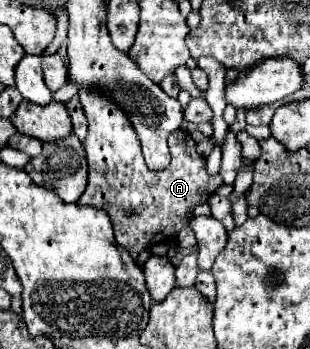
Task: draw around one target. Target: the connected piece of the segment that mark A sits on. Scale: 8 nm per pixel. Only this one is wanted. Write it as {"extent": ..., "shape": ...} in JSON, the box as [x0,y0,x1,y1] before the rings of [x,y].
{"extent":[78,87,222,259],"shape":[[[80,87],[78,95],[88,117],[88,135],[82,143],[88,159],[88,187],[78,199],[78,205],[104,209],[110,215],[116,243],[134,259],[142,249],[174,241],[178,231],[192,221],[194,207],[208,201],[222,185],[222,177],[208,175],[206,161],[196,151],[196,142],[182,129],[174,131],[168,139],[172,155],[170,167],[162,171],[148,169],[138,135],[126,113],[98,89]]]}

